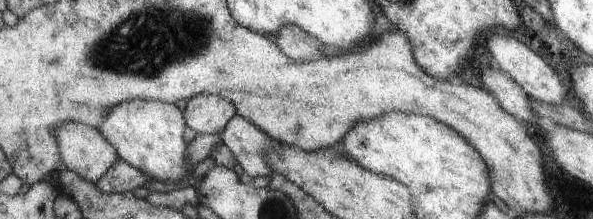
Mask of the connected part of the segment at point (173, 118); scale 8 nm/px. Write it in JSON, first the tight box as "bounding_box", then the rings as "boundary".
{"bounding_box":[98,99,194,183],"boundary":[[[133,99],[110,107],[98,128],[119,152],[120,160],[143,171],[151,179],[177,183],[194,170],[186,161],[186,141],[182,137],[186,124],[176,105],[160,100]]]}

